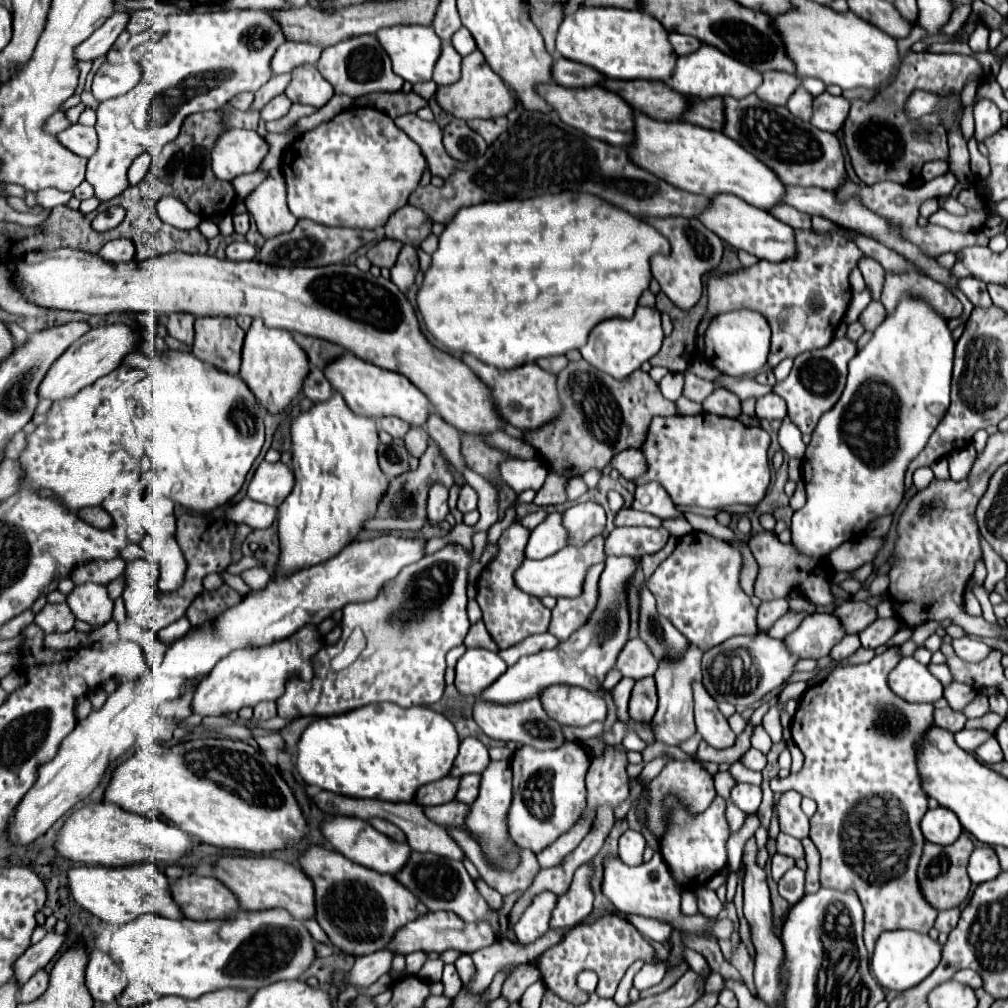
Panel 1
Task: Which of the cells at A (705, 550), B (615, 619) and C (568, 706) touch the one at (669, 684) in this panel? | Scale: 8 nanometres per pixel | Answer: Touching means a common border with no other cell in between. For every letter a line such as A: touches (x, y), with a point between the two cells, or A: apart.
A: touches (696, 646)
B: apart
C: apart

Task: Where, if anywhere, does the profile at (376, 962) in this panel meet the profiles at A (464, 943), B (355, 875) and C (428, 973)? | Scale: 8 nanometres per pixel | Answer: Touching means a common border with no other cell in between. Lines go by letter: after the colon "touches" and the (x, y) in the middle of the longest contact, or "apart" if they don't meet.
A: touches (391, 950)
B: touches (371, 953)
C: apart

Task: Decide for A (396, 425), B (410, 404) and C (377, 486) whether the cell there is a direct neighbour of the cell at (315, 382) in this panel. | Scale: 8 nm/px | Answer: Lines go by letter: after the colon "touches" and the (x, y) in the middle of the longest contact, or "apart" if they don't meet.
A: apart
B: touches (327, 380)
C: touches (326, 399)

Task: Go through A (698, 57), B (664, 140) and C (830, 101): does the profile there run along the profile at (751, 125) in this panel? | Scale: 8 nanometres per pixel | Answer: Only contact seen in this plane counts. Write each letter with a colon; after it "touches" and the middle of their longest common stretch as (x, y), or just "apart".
A: touches (736, 97)
B: touches (754, 155)
C: touches (821, 128)

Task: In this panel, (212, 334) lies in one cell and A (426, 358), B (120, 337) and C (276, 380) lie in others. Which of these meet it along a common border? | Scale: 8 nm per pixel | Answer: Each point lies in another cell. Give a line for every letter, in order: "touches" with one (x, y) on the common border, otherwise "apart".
A: touches (216, 316)
B: apart
C: touches (241, 352)

